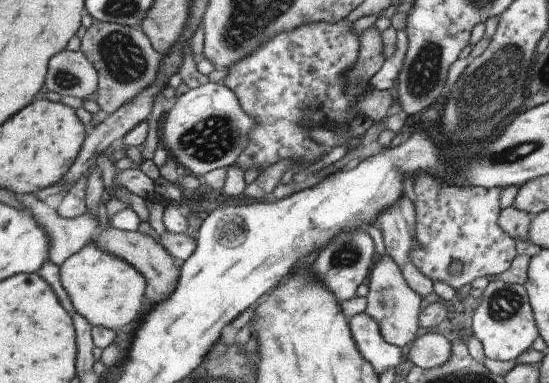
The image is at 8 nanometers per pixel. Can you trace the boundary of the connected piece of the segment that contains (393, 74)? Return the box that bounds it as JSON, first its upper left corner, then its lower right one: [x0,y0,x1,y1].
[368,30,408,91]

